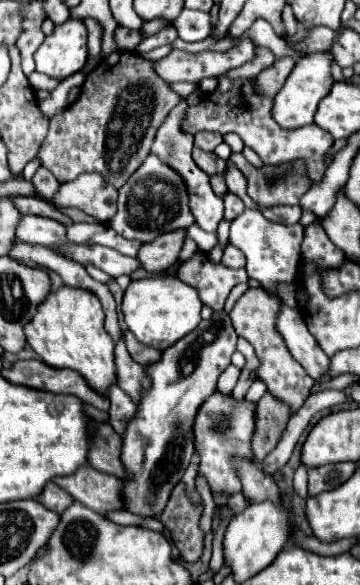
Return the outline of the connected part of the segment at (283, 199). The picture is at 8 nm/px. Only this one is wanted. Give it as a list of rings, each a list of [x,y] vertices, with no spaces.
[[[232,154],[230,160],[238,166],[238,170],[246,176],[248,180],[248,196],[260,206],[260,208],[270,208],[278,204],[286,206],[296,206],[300,204],[302,194],[310,188],[310,176],[308,176],[308,166],[304,160],[294,160],[294,162],[284,162],[280,166],[262,166],[256,168],[252,166],[242,154]]]

